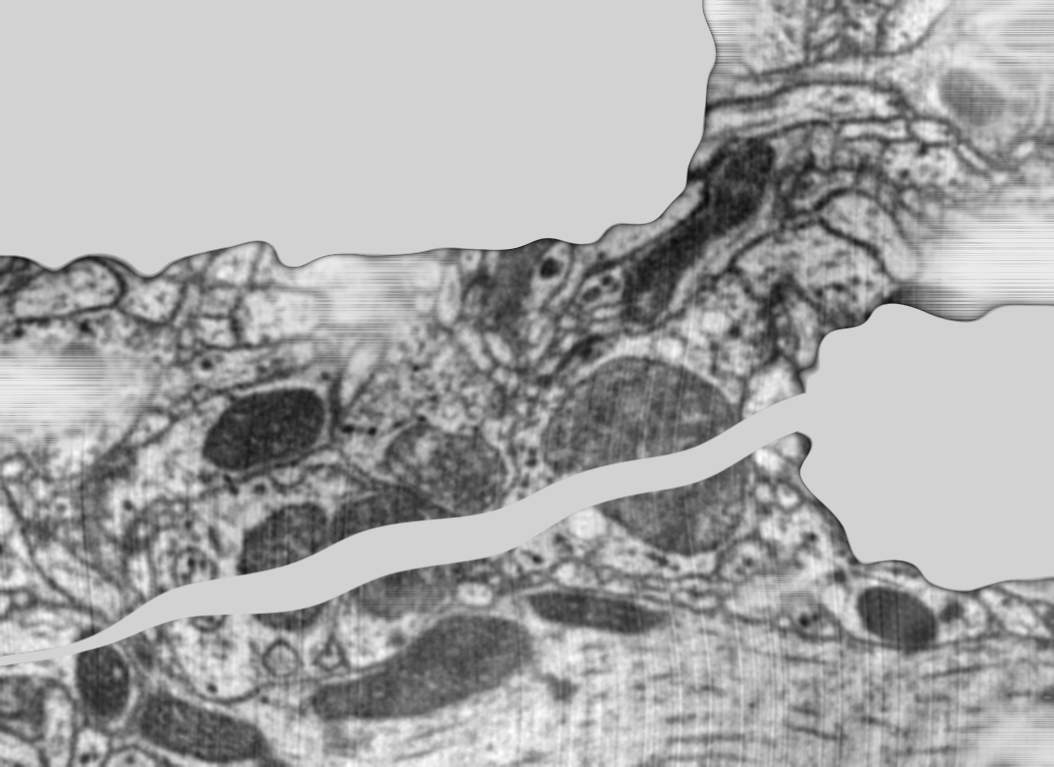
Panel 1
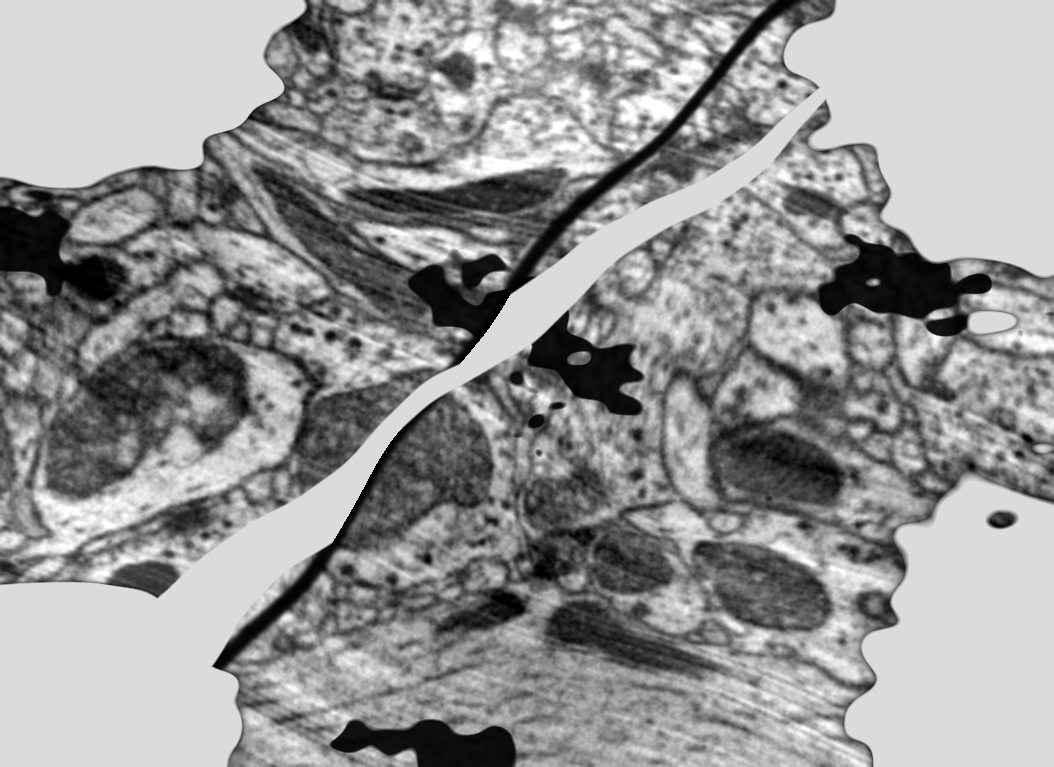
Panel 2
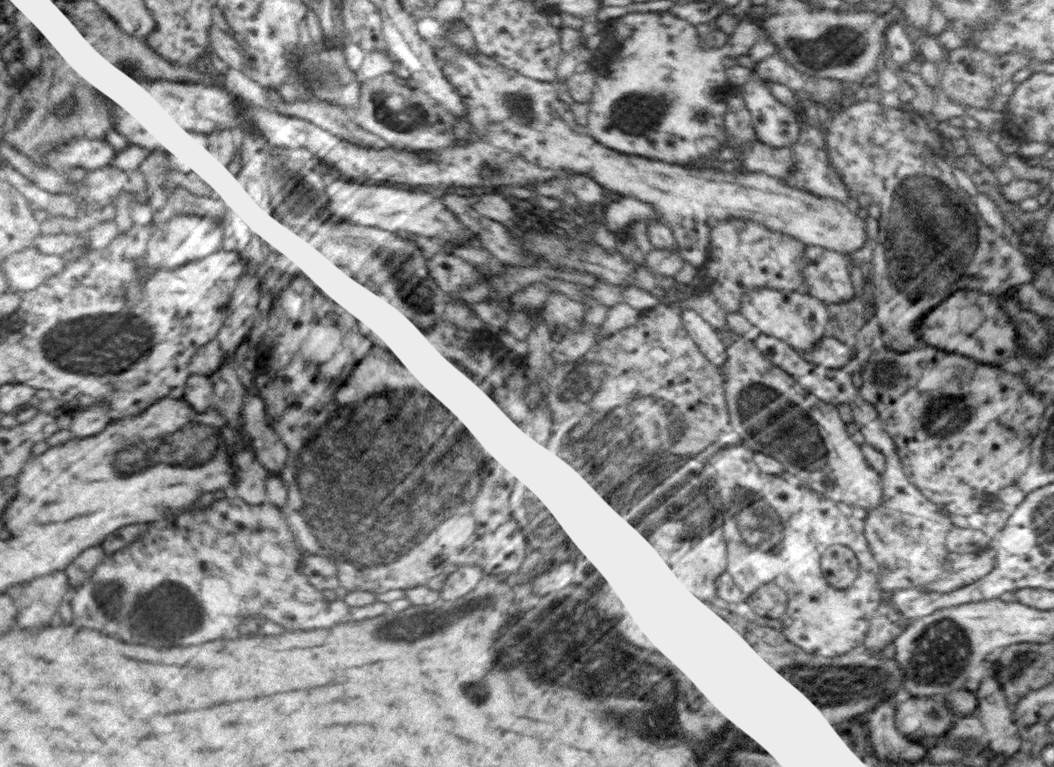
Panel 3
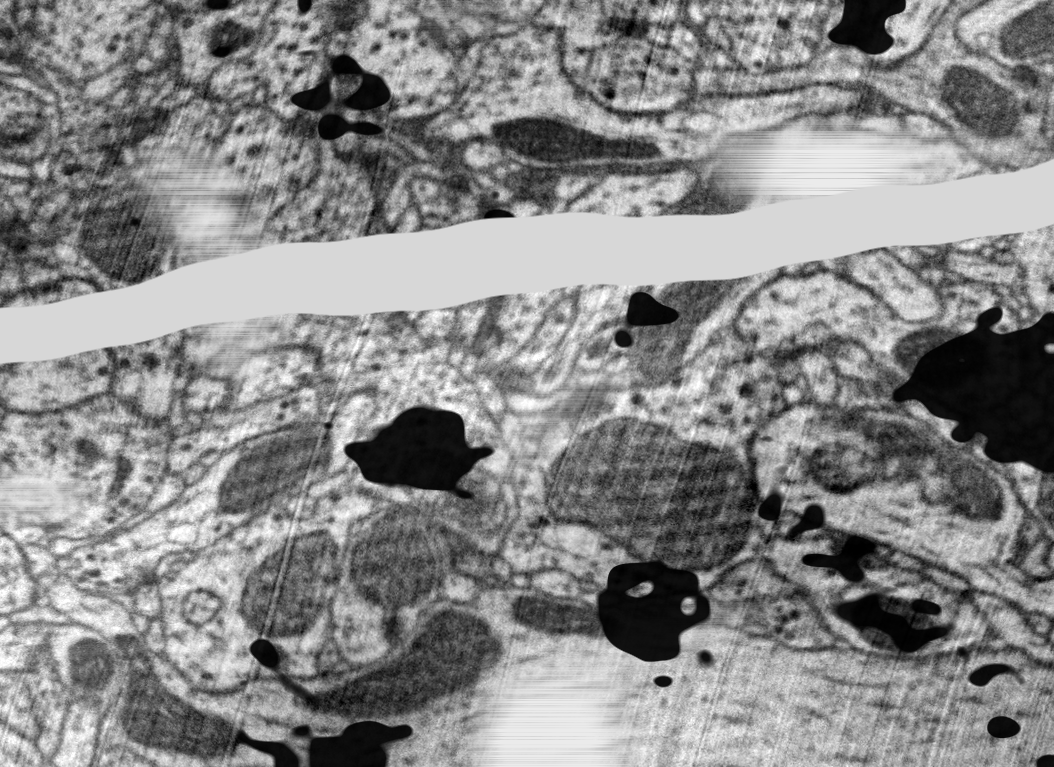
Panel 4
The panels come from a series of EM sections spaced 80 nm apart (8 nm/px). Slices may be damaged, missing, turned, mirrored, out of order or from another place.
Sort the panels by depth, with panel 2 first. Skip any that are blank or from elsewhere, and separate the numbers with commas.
2, 4, 1, 3

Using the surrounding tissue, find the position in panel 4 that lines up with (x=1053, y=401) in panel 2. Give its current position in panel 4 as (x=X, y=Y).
(x=26, y=457)

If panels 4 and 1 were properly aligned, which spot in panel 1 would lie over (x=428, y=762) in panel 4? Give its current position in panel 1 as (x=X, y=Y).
(x=440, y=760)

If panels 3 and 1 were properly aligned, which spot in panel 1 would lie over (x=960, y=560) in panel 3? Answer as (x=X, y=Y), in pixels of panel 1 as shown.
(x=62, y=546)

